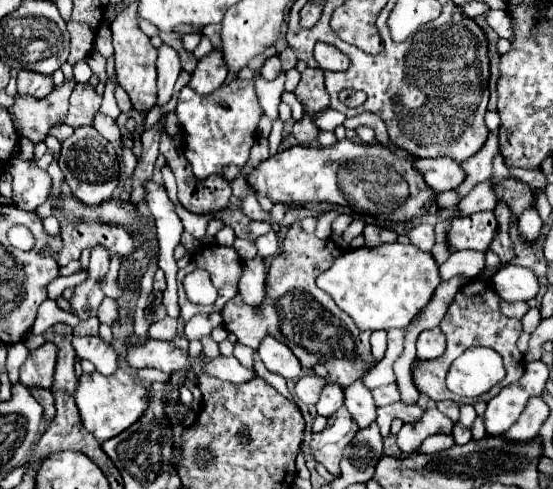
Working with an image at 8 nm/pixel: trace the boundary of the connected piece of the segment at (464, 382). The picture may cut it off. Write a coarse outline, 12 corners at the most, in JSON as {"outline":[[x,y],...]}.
{"outline":[[471,347],[453,361],[447,387],[479,397],[505,377],[501,355]]}

